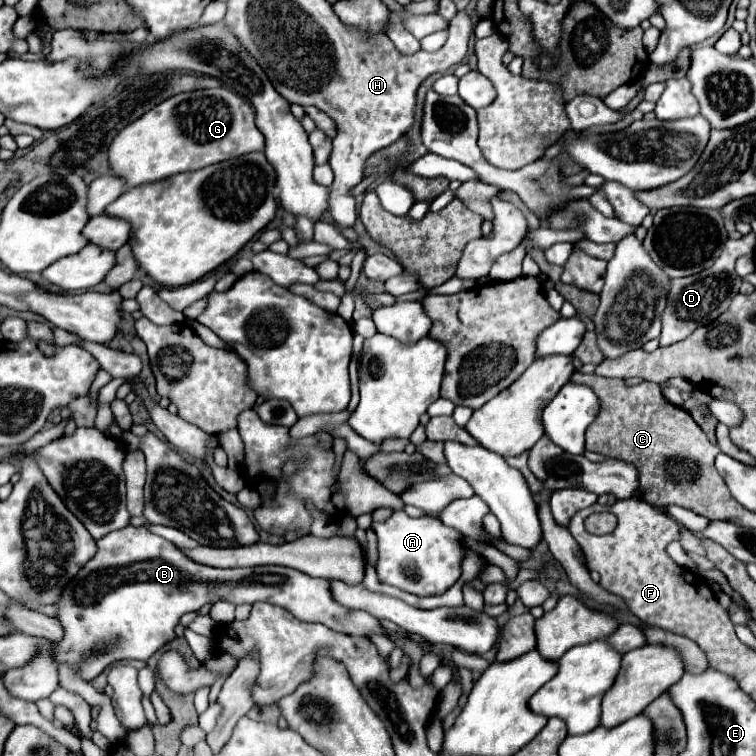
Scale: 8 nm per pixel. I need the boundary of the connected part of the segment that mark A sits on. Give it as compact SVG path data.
M403 511L393 513L383 523L373 523L373 529L375 529L375 535L377 535L377 565L375 565L375 571L377 571L377 577L383 583L389 583L389 585L399 587L399 589L413 593L413 595L441 595L459 581L461 563L465 559L465 537L461 535L461 531L447 527L445 523L441 523L435 517L413 519Z

